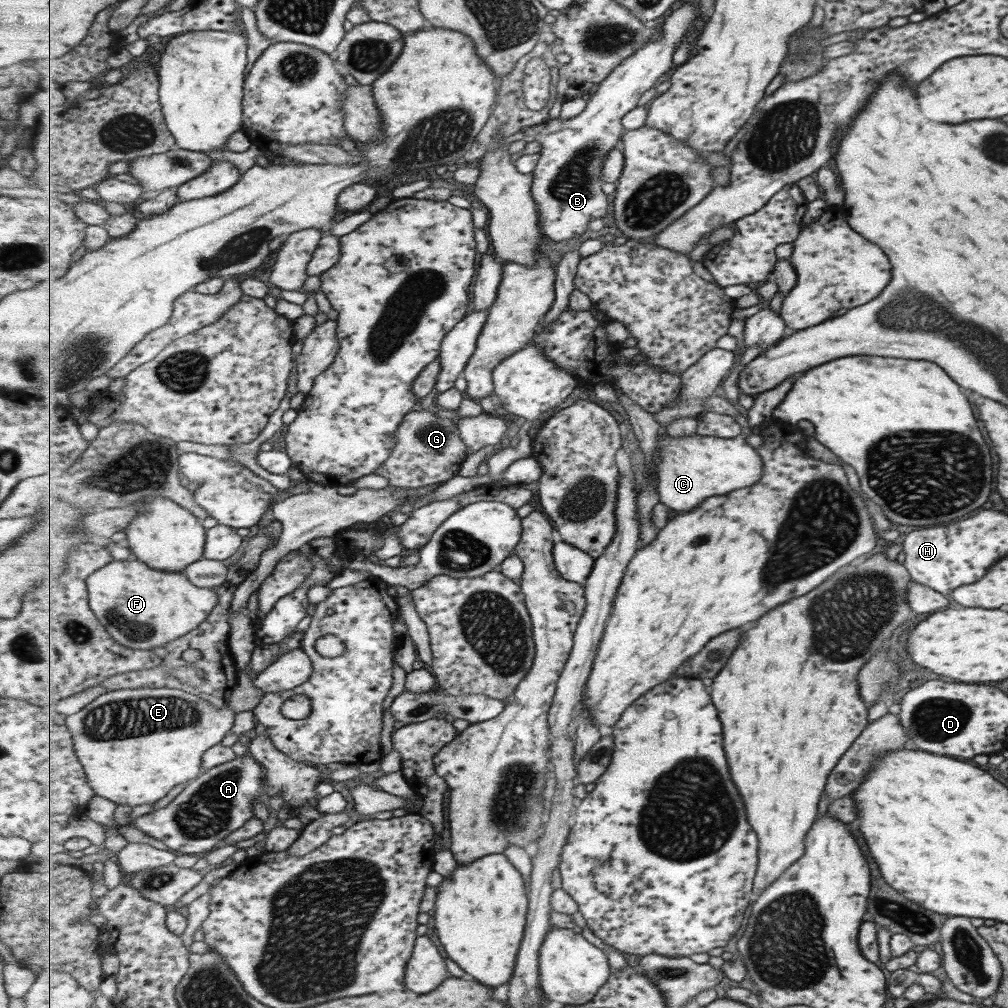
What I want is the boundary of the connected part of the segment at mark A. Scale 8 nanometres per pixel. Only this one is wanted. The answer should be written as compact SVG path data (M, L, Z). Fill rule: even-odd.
M253 755L244 756L217 765L190 781L167 806L135 818L134 826L150 837L163 842L173 851L207 852L239 830L255 816L255 800L270 795L265 766Z

